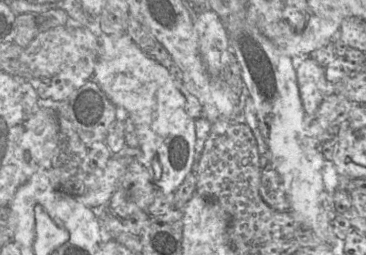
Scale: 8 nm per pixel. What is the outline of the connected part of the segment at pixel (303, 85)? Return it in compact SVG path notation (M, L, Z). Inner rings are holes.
M309 58L300 63L295 72L303 109L307 115L314 116L324 98L332 93L325 68Z

